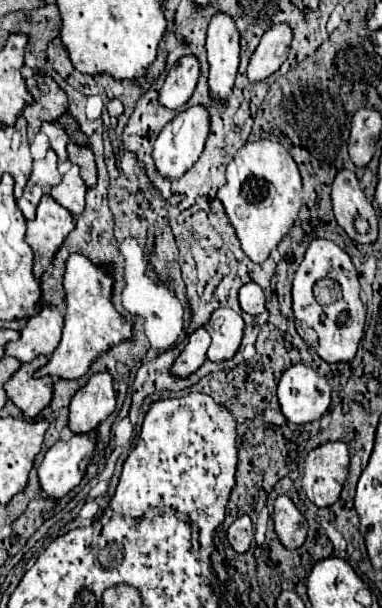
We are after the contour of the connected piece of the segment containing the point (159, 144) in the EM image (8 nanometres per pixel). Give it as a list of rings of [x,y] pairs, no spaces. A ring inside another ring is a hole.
[[[193,105],[177,113],[177,117],[163,127],[153,147],[153,159],[155,159],[155,167],[159,167],[159,173],[171,179],[181,177],[187,169],[193,167],[193,163],[203,153],[209,133],[211,133],[211,123],[209,123],[209,111],[205,105]]]

